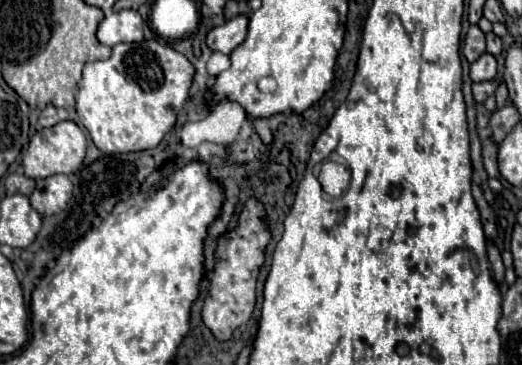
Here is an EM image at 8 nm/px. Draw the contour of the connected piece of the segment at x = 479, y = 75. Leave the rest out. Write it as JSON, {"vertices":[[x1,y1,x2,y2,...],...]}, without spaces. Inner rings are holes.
{"vertices":[[483,53,473,65,471,65,471,79,473,81,489,81,497,75,497,61,491,53]]}

